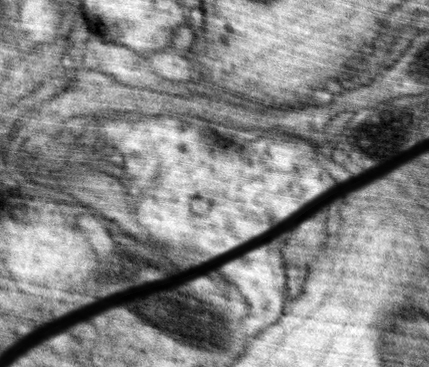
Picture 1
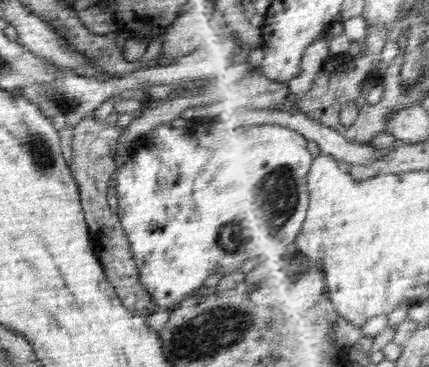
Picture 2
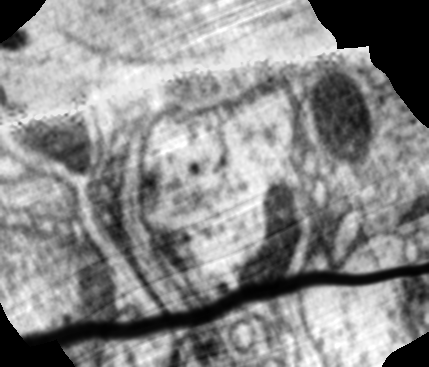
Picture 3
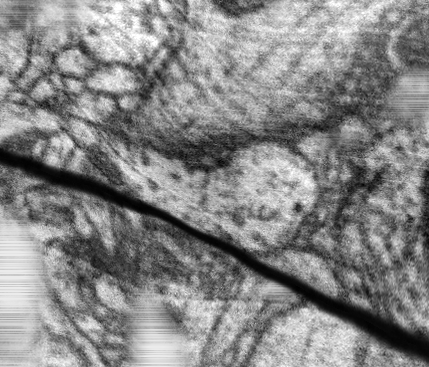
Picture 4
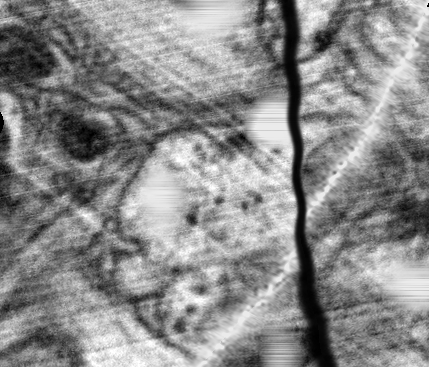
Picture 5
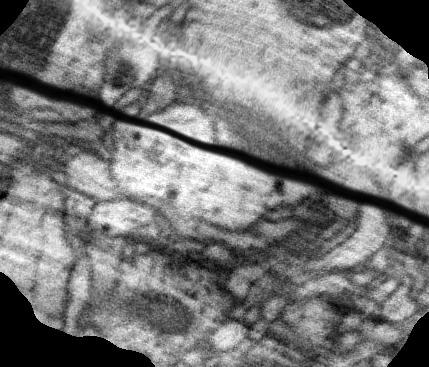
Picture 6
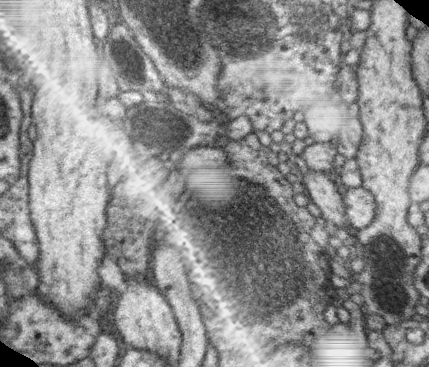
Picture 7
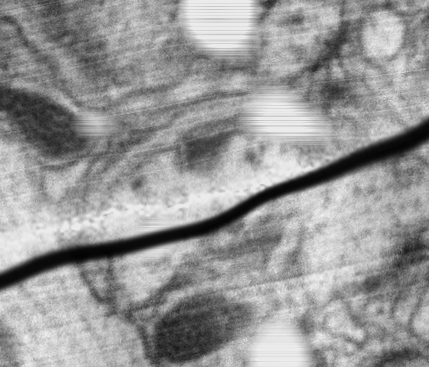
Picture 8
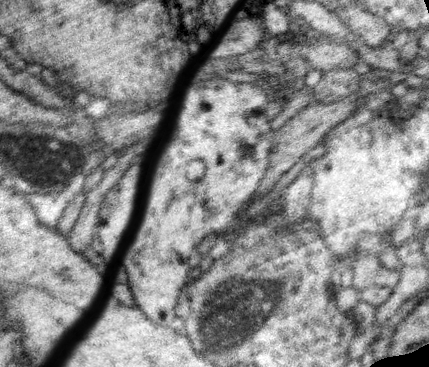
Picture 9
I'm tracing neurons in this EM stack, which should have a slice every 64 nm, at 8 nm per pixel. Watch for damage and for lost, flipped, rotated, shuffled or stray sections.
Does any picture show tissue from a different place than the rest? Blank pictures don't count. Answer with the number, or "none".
7

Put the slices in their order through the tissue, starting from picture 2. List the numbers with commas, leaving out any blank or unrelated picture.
2, 3, 8, 9, 1, 5, 6, 4

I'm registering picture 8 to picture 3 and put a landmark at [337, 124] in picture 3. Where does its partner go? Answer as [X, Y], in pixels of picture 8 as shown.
[193, 321]

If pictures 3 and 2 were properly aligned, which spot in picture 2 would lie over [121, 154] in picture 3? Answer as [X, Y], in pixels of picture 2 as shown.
[102, 141]

